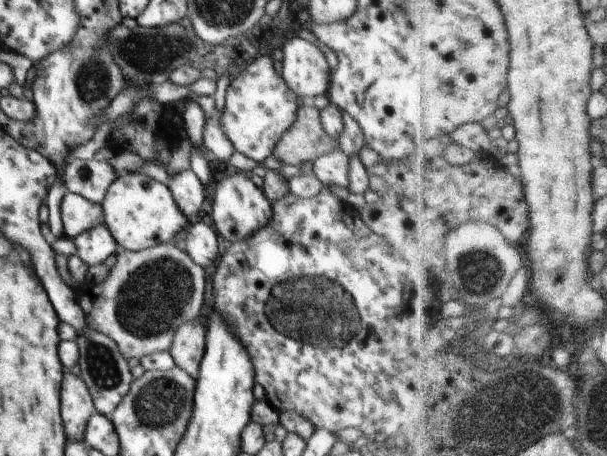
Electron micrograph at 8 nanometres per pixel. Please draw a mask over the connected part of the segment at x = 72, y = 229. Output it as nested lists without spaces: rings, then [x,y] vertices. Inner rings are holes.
[[[66,191],[60,204],[63,229],[69,237],[77,237],[97,225],[105,225],[101,203],[91,203],[82,195]]]

